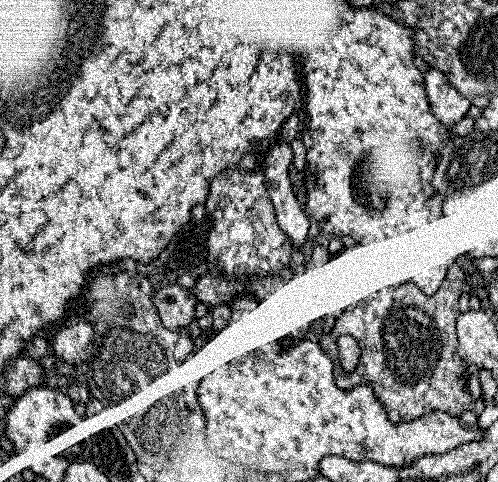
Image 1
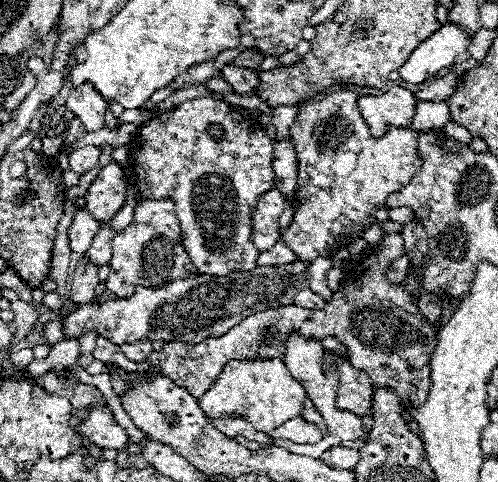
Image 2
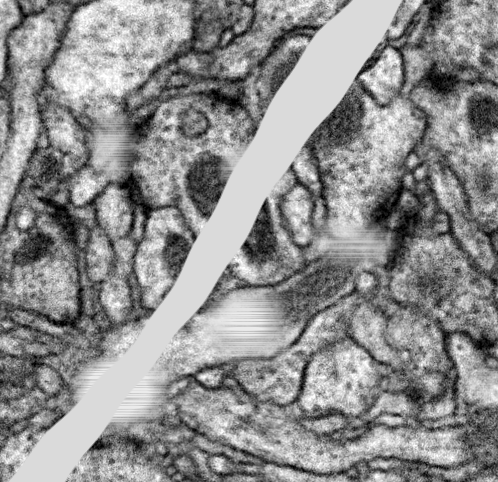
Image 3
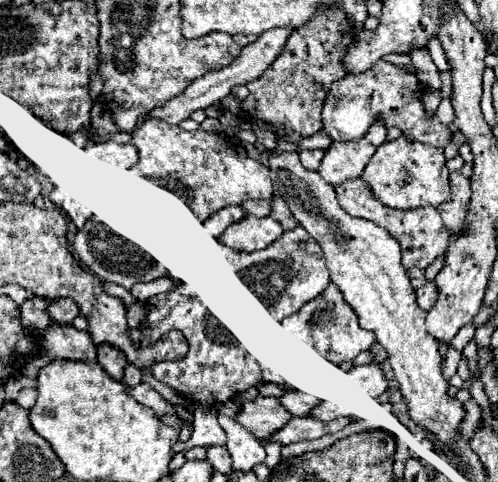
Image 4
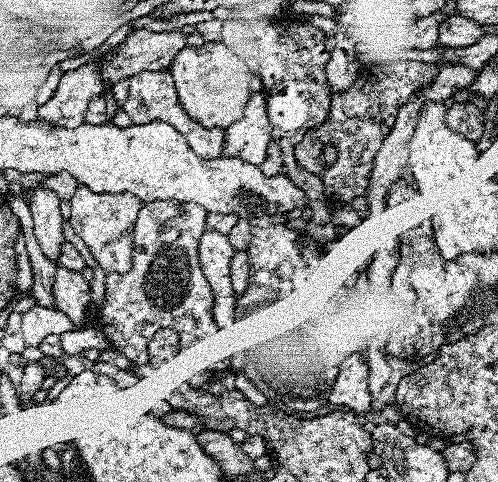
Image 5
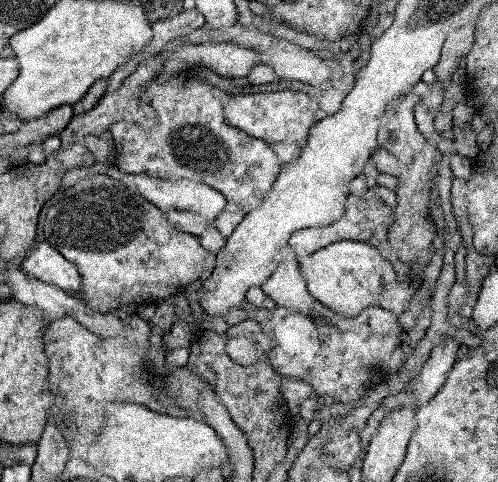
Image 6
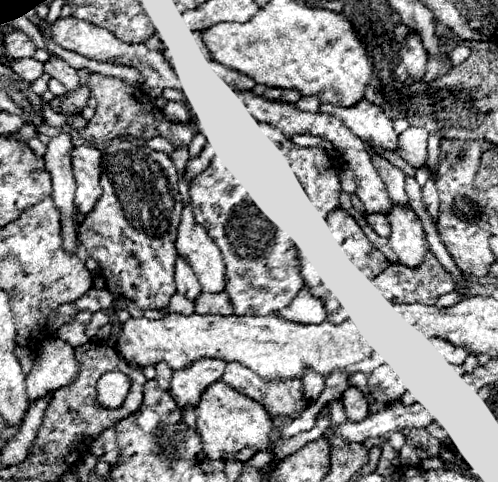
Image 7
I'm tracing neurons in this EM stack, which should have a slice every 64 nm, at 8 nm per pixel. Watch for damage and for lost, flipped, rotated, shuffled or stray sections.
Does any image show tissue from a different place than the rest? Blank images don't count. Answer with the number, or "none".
1

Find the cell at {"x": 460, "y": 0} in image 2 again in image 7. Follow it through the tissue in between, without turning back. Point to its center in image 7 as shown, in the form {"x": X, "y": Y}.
{"x": 18, "y": 44}

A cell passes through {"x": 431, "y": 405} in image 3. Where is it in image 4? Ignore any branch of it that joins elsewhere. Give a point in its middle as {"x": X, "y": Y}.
{"x": 429, "y": 76}

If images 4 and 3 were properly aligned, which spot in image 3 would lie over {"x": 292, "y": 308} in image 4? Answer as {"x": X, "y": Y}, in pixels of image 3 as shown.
{"x": 188, "y": 219}

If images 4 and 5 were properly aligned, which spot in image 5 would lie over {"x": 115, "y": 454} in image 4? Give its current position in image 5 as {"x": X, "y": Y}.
{"x": 102, "y": 458}

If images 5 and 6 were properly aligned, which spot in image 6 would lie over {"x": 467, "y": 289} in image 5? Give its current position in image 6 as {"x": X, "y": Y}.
{"x": 87, "y": 413}

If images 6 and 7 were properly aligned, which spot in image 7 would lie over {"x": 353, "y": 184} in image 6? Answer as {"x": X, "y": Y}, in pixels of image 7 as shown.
{"x": 315, "y": 382}

